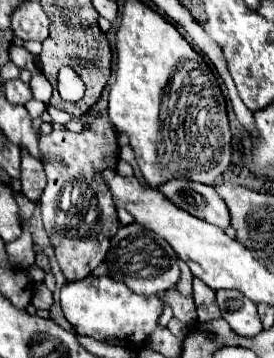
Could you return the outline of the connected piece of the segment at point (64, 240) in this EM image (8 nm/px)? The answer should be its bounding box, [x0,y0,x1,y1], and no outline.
[39,115,119,281]

